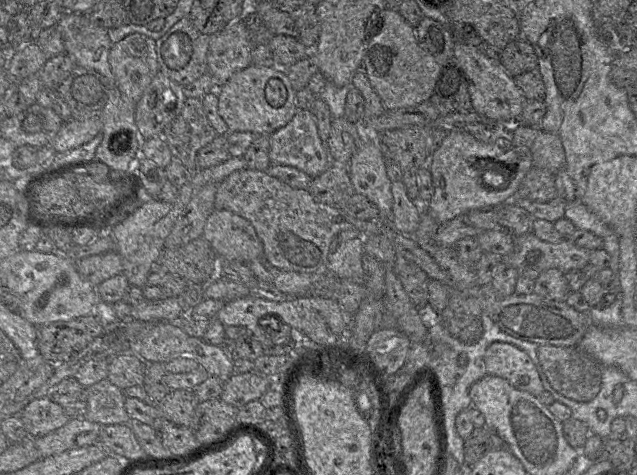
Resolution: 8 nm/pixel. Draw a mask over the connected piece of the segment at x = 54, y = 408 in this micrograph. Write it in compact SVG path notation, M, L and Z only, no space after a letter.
M48 397L32 400L18 417L23 423L27 436L31 438L45 436L70 420L64 409Z

